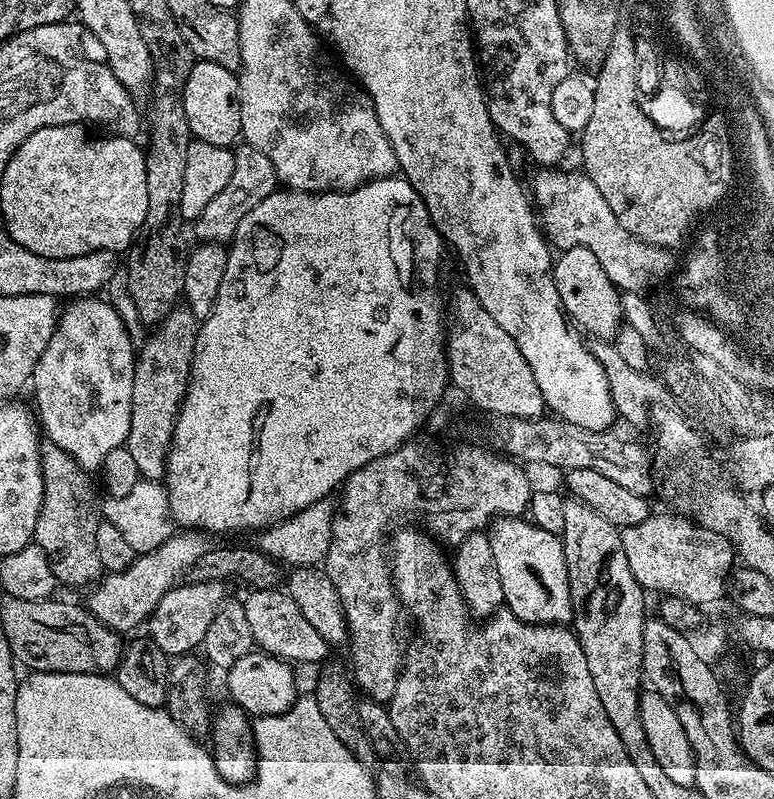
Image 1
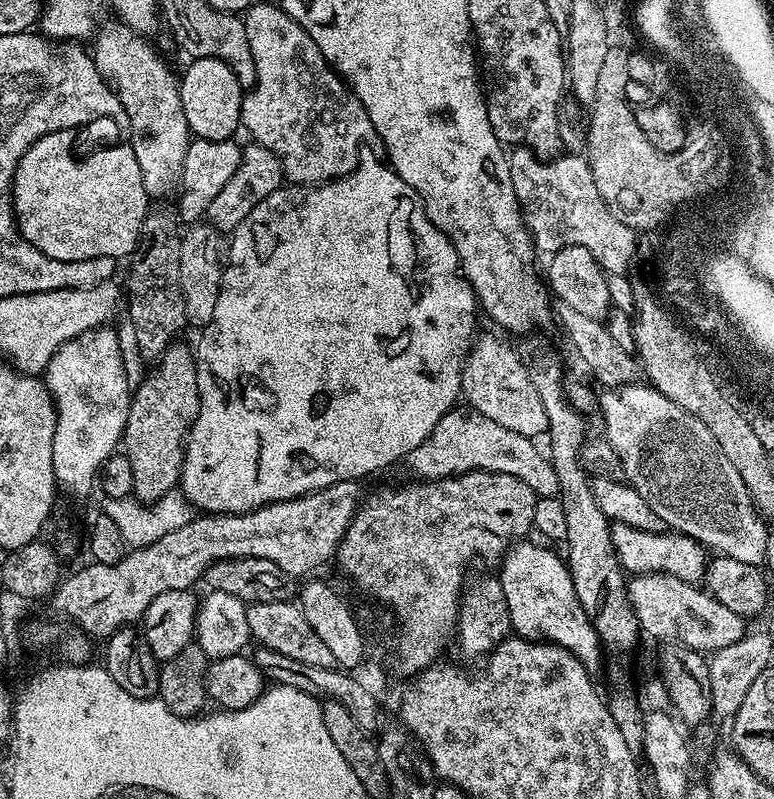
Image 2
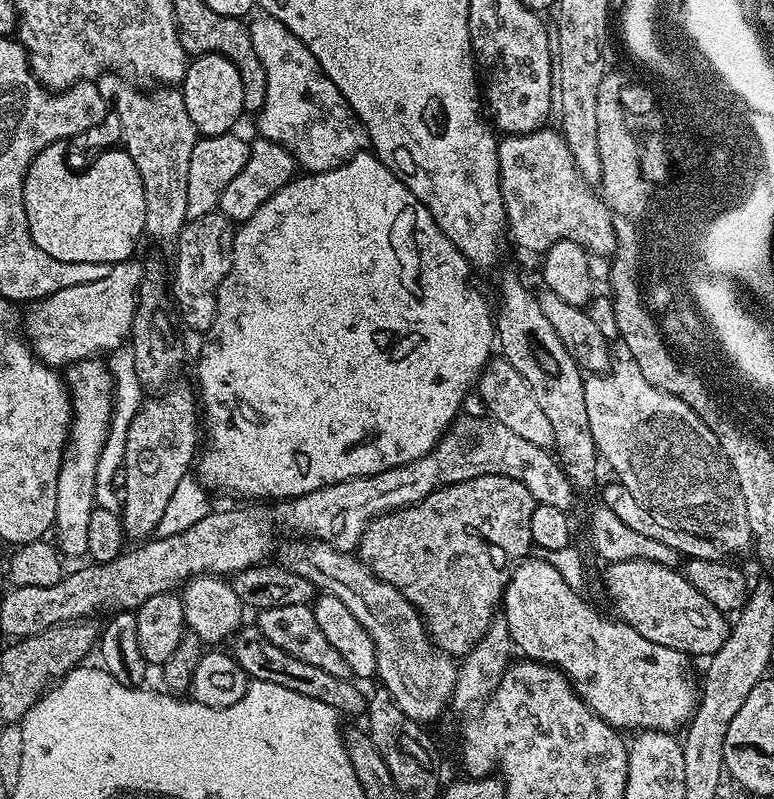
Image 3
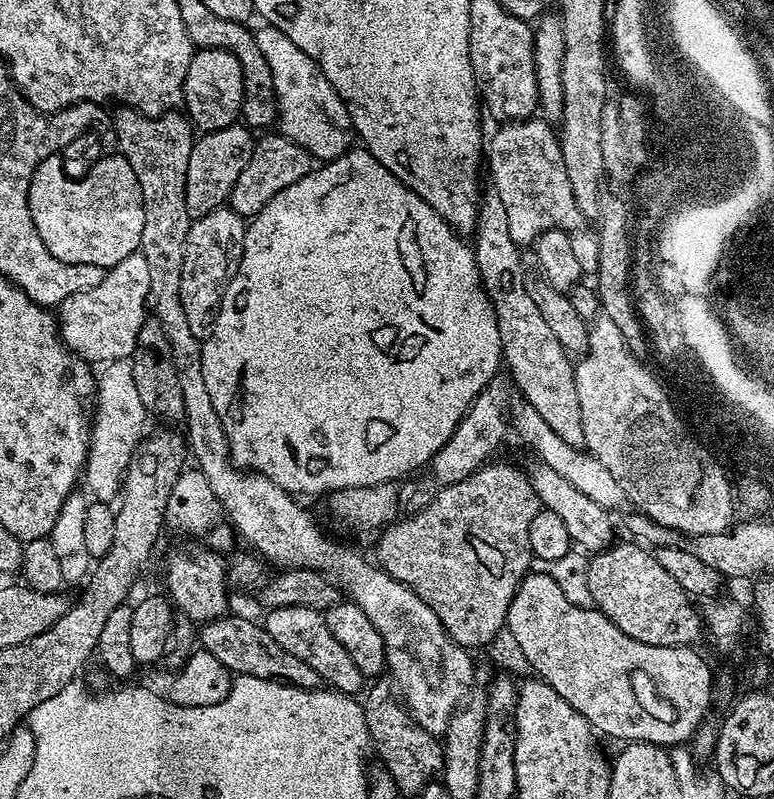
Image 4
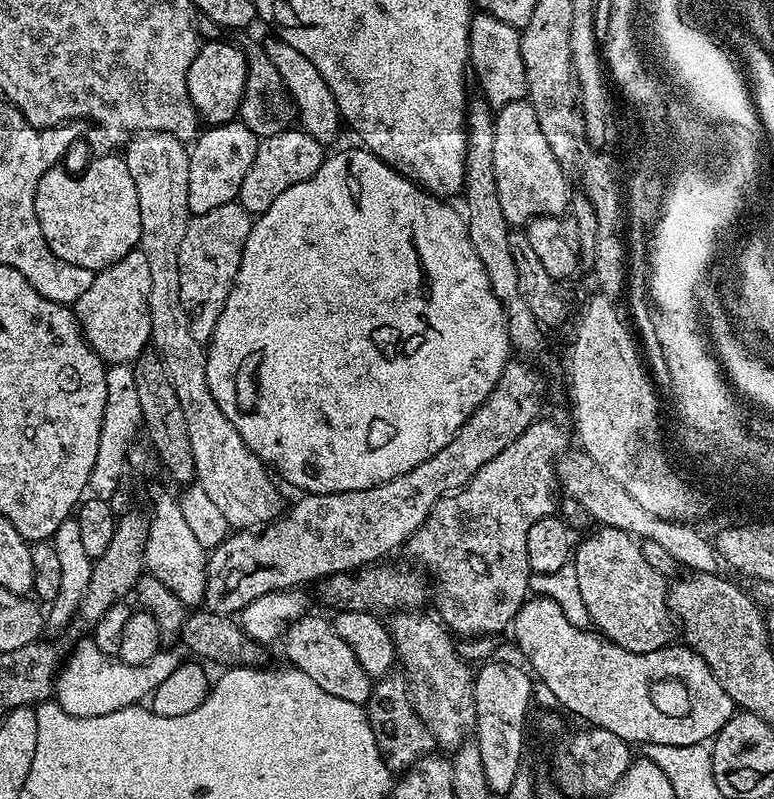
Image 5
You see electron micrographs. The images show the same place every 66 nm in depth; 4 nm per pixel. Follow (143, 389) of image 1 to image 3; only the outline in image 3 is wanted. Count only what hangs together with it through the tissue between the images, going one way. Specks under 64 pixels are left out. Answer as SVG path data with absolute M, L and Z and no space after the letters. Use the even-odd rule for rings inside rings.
M169 387L167 390L161 391L153 400L150 398L145 399L143 404L140 405L140 411L134 415L134 420L130 422L130 428L126 435L126 448L125 458L122 469L122 482L124 478L124 492L122 490L122 525L124 527L125 537L132 542L140 542L145 538L151 537L156 531L158 521L162 519L162 513L165 512L166 506L170 503L170 498L174 494L174 490L182 482L184 476L189 475L190 469L193 467L194 461L198 456L198 444L196 448L196 424L198 428L198 396L195 391L192 392L188 388L172 388Z

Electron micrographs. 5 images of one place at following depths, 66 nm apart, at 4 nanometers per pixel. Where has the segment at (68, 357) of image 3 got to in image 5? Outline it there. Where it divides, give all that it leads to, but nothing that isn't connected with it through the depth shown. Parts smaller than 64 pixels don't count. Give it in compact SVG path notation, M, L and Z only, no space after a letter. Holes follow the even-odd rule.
M139 246L133 248L131 252L124 255L118 262L111 264L110 267L99 269L94 282L90 282L90 287L86 289L86 294L82 294L82 298L76 300L74 311L76 321L80 324L80 330L89 346L104 360L105 365L131 365L144 355L152 338L149 302L150 265L146 263L146 254Z

